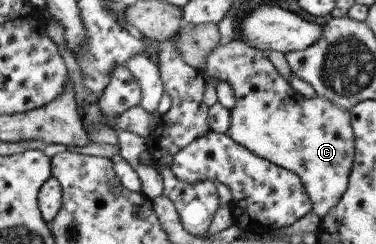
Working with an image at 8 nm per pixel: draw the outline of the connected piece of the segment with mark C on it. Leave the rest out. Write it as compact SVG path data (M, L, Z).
M235 39L219 44L206 58L206 66L202 73L207 79L215 77L224 81L234 93L234 106L229 110L226 134L251 153L295 173L306 189L311 210L322 218L346 190L353 165L354 135L349 112L317 95L311 99L303 98L277 73L266 53L245 45L241 40Z

